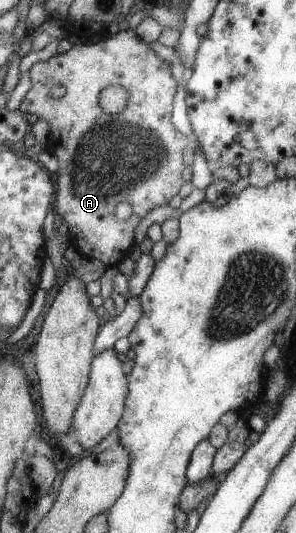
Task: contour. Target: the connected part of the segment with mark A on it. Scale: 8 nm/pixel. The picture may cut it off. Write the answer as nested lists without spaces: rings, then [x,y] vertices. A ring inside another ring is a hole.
[[[128,28],[111,36],[106,35],[100,42],[74,44],[68,51],[38,60],[29,67],[29,75],[31,87],[19,108],[25,120],[26,117],[29,122],[42,118],[49,125],[47,151],[56,157],[58,163],[55,171],[56,218],[66,223],[70,243],[79,258],[96,260],[101,268],[115,267],[136,242],[134,231],[140,221],[154,208],[166,206],[183,182],[180,173],[184,169],[184,159],[180,155],[188,139],[178,129],[174,129],[170,121],[172,99],[176,91],[170,64],[162,60],[149,43],[140,40],[133,29]],[[57,85],[64,85],[66,92],[61,98],[52,98],[48,93]],[[109,85],[120,85],[130,95],[126,105],[116,115],[104,113],[98,105],[98,94]],[[118,201],[130,205],[131,213],[127,219],[118,220],[114,216],[114,207]]]

